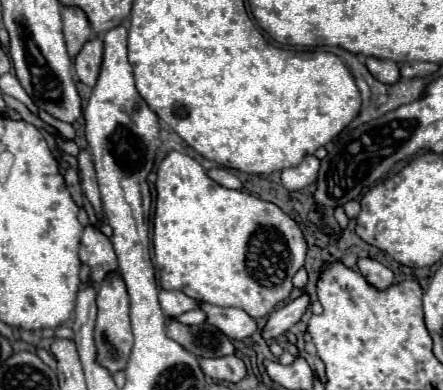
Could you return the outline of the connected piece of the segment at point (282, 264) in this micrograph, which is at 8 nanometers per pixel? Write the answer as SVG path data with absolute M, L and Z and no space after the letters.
M170 152L156 180L156 216L154 216L154 258L164 290L178 290L198 302L216 306L234 306L250 318L268 316L280 302L292 294L292 276L304 266L306 242L298 224L278 206L256 198L246 190L230 190L206 176L206 170L188 154Z

